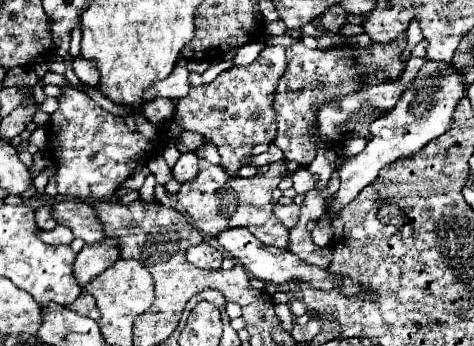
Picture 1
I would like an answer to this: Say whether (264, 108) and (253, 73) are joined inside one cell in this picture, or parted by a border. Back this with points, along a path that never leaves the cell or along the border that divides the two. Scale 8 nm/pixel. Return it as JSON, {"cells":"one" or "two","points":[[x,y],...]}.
{"cells":"one","points":[[254,90]]}

